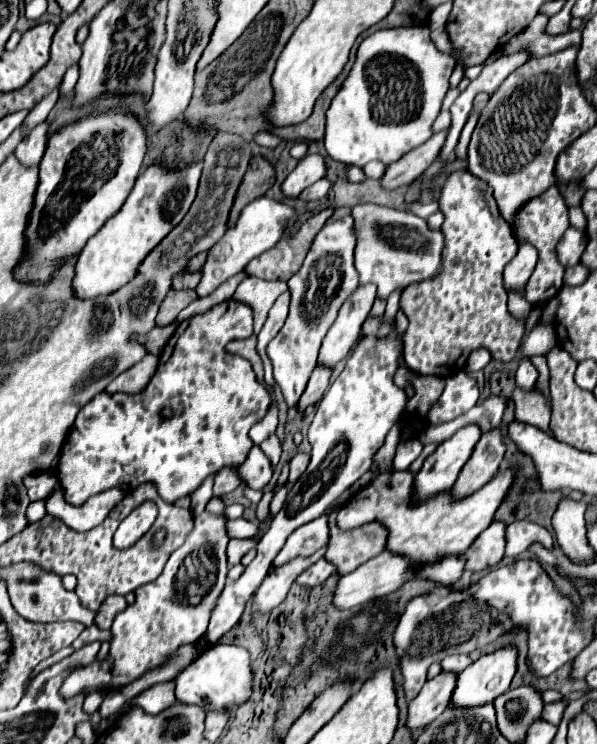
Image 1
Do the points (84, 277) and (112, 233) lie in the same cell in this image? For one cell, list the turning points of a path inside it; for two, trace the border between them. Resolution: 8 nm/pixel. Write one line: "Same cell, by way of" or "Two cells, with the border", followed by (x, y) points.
Same cell, by way of (101, 268)

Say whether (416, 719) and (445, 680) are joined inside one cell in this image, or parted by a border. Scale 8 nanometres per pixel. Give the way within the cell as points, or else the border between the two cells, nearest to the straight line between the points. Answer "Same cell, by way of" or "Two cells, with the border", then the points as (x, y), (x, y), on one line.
Same cell, by way of (423, 701)

